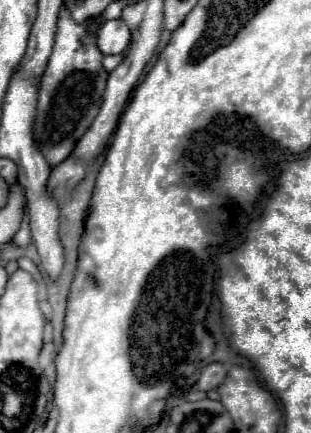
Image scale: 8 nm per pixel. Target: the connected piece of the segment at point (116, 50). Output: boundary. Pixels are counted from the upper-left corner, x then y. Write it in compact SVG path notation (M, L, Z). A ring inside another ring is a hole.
M123 19L103 21L95 33L95 43L103 55L119 55L131 43L131 31Z

